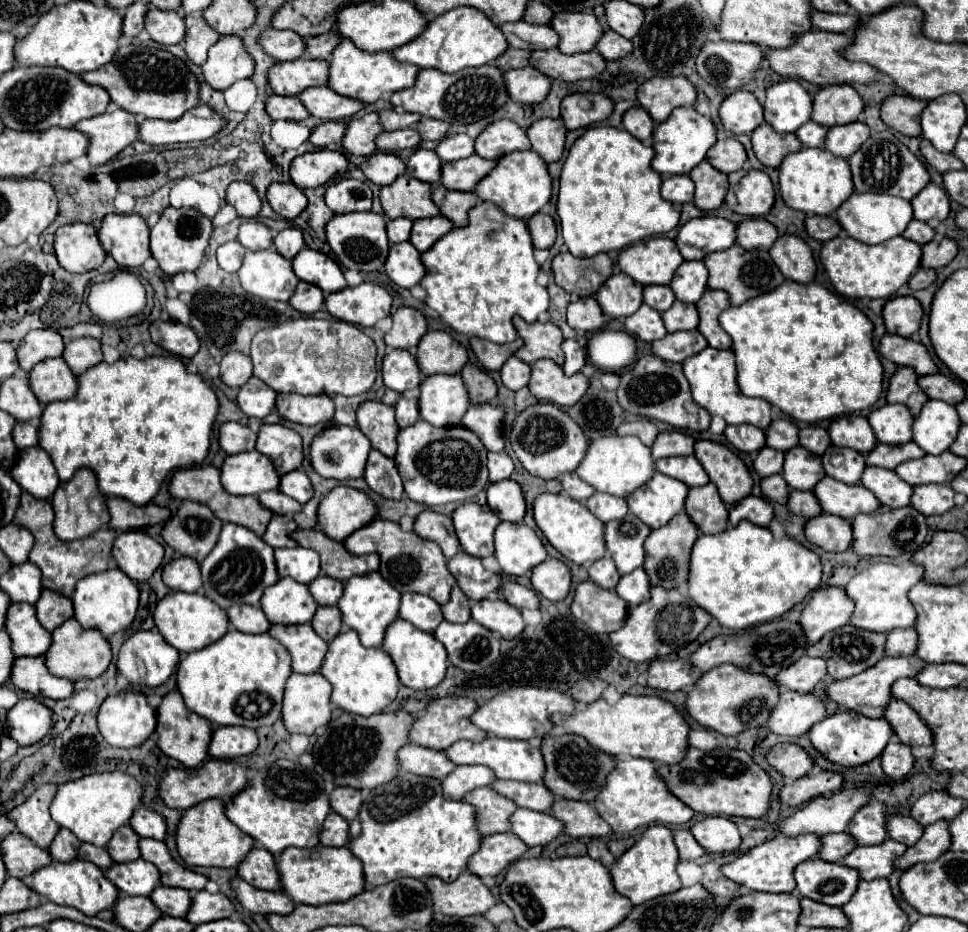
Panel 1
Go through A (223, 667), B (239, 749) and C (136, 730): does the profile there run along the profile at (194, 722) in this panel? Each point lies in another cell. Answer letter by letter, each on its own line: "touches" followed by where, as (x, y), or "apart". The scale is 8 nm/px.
A: touches (192, 710)
B: touches (208, 742)
C: touches (156, 721)

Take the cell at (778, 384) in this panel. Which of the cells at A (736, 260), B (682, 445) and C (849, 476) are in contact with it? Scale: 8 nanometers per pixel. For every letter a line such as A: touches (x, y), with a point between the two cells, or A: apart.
A: touches (758, 296)
B: apart
C: apart

